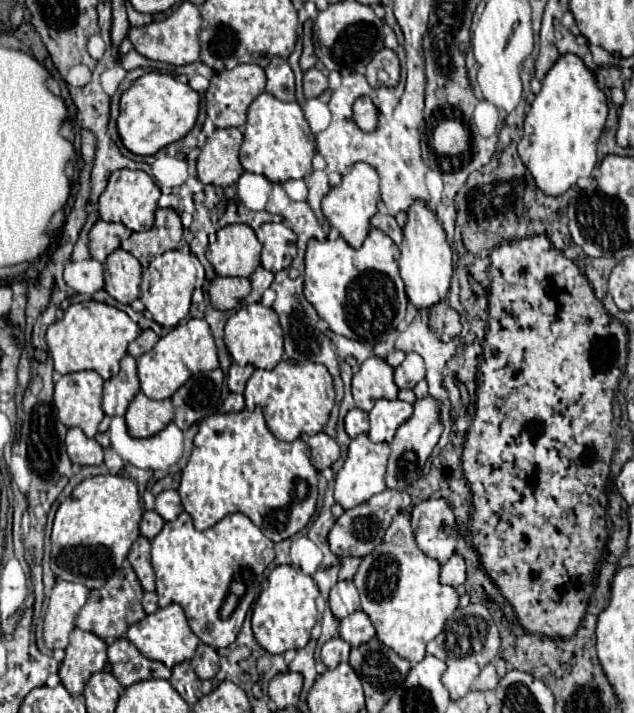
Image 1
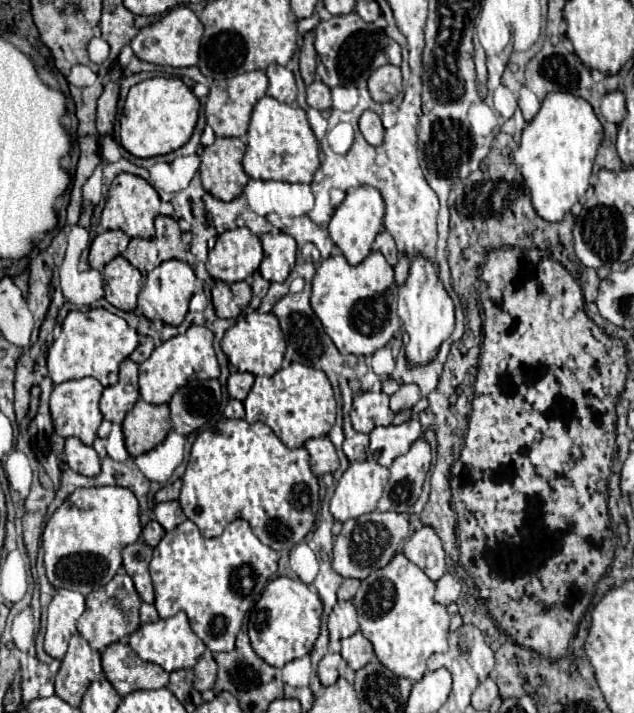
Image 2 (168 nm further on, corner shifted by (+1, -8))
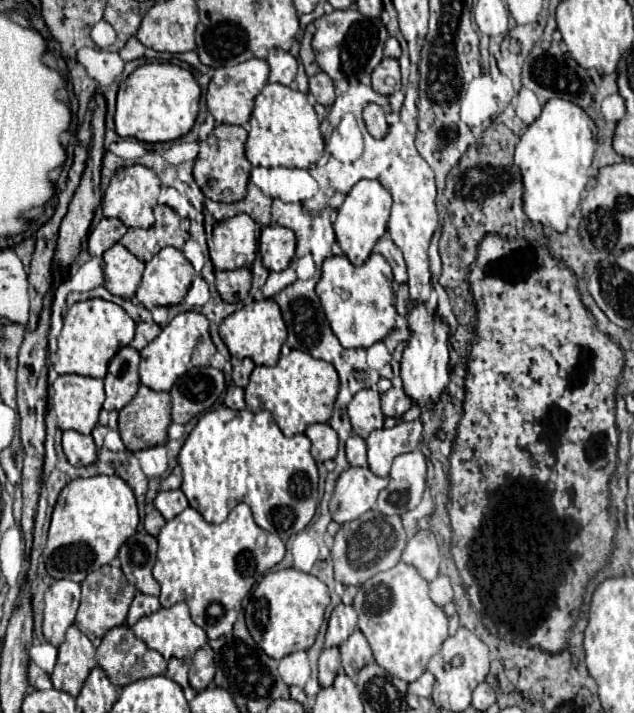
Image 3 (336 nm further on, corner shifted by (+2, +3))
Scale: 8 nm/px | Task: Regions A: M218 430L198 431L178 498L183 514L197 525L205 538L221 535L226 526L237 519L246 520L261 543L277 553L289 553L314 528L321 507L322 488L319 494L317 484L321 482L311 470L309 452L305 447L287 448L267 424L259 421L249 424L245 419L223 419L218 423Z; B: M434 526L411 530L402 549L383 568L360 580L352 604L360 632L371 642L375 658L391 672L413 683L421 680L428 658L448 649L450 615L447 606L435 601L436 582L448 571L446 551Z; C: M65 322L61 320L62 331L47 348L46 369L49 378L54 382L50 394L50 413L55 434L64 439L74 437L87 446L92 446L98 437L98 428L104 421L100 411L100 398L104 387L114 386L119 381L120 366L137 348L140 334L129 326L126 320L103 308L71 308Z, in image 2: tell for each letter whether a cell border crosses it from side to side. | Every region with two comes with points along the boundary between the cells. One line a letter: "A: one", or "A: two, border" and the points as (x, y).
A: one
B: two, border (401, 549), (407, 558), (420, 567), (435, 582)
C: two, border (54, 385), (68, 379), (90, 376), (97, 379), (104, 386)

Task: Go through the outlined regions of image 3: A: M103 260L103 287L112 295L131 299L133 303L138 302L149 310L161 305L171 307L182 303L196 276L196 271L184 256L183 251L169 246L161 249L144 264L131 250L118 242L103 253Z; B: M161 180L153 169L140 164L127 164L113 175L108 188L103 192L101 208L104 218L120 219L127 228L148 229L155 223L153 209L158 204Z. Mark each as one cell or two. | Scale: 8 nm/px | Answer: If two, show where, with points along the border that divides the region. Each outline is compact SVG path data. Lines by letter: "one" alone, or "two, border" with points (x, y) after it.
A: two, border (145, 264), (139, 282), (132, 299)
B: one

